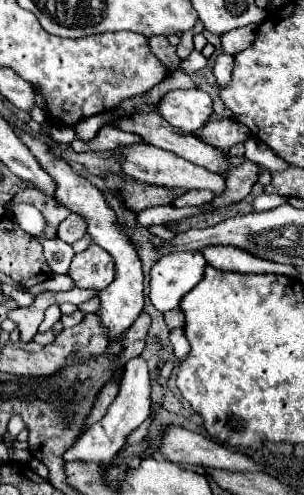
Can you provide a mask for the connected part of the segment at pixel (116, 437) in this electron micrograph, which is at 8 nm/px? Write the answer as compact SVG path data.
M133 357L125 365L119 395L109 405L107 415L99 423L95 423L93 427L89 427L87 433L83 433L77 439L77 443L65 453L65 461L73 461L73 459L111 461L117 455L117 451L125 445L127 435L133 429L137 429L149 417L149 413L151 413L151 375L149 375L149 367L147 367L147 361L143 361L141 357Z

